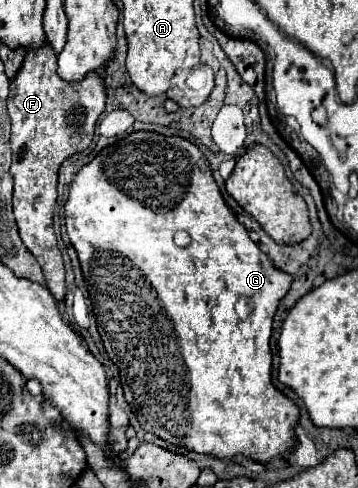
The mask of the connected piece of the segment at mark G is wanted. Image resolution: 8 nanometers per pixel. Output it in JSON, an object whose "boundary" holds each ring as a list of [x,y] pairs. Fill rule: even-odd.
{"boundary":[[[148,131],[130,133],[118,143],[106,147],[100,155],[96,155],[88,165],[84,165],[74,175],[70,183],[70,195],[64,205],[64,215],[66,215],[66,231],[70,237],[70,243],[78,253],[82,273],[88,283],[86,287],[92,297],[98,333],[102,337],[108,357],[120,371],[124,397],[128,405],[132,407],[132,413],[136,415],[142,429],[158,435],[160,439],[176,447],[212,455],[216,459],[236,459],[236,455],[244,455],[246,459],[256,461],[256,463],[270,463],[274,457],[284,457],[286,453],[290,453],[292,447],[296,445],[294,427],[298,425],[300,409],[272,385],[270,335],[272,335],[272,321],[274,321],[278,303],[288,293],[292,277],[280,269],[274,269],[268,255],[260,251],[260,247],[250,239],[244,225],[236,221],[234,213],[222,199],[222,193],[212,177],[212,171],[210,171],[210,165],[204,153],[194,143],[182,137],[166,137],[166,135],[148,133]],[[176,231],[186,231],[192,237],[192,243],[188,247],[178,247],[174,243]]]}

